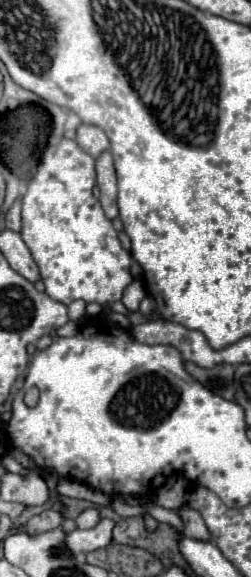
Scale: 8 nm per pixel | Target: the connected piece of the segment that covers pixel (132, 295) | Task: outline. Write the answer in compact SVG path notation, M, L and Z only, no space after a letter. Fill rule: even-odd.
M136 279L136 281L132 281L132 283L126 287L124 297L122 297L122 303L126 305L128 311L138 311L138 305L140 305L140 301L142 301L144 295L146 295L144 285L142 285L142 281Z

